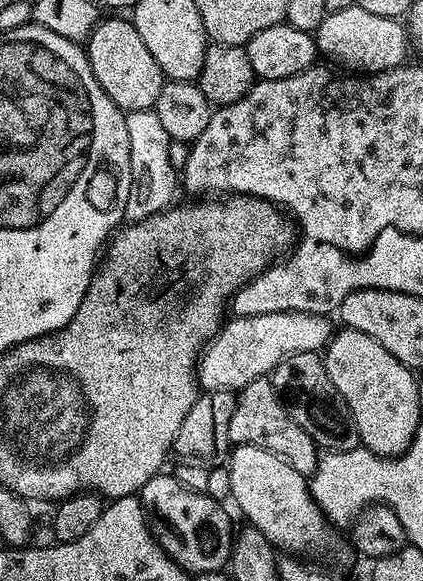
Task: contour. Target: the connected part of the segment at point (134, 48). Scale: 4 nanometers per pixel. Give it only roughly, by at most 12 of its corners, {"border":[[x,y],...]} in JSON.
{"border":[[124,16],[86,43],[94,80],[125,112],[150,110],[165,76]]}

